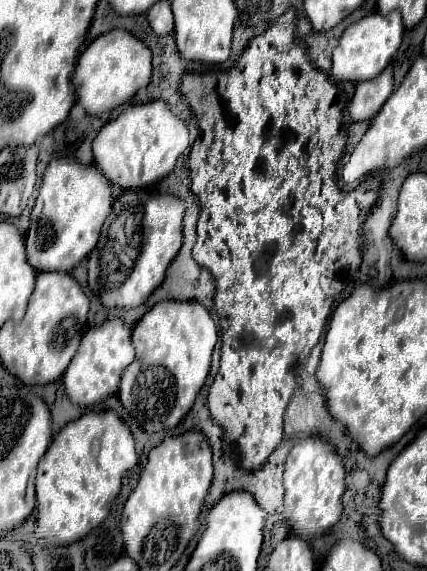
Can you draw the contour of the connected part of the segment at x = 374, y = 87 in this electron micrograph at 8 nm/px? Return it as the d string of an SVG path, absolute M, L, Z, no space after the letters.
M388 65L384 73L380 73L372 81L360 81L356 85L354 99L348 107L350 117L354 121L372 119L380 111L380 107L384 105L384 101L390 97L392 91L394 91L394 77L392 77L392 65Z

